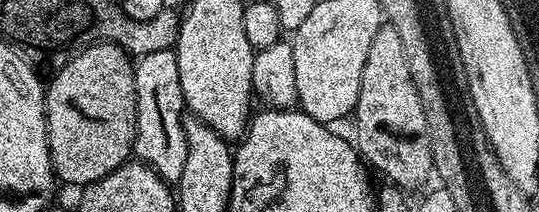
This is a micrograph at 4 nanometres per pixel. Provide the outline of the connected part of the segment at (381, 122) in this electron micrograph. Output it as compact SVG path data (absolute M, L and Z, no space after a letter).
M384 23L377 35L373 35L373 43L369 46L369 55L365 55L365 71L361 71L361 91L357 95L353 122L355 121L355 137L353 144L359 150L359 156L372 170L384 173L386 180L399 186L404 191L423 185L433 173L431 163L431 144L425 123L425 111L421 107L421 99L417 95L417 87L413 87L413 79L409 75L409 63L405 63L405 51L401 48L401 38L392 25Z

